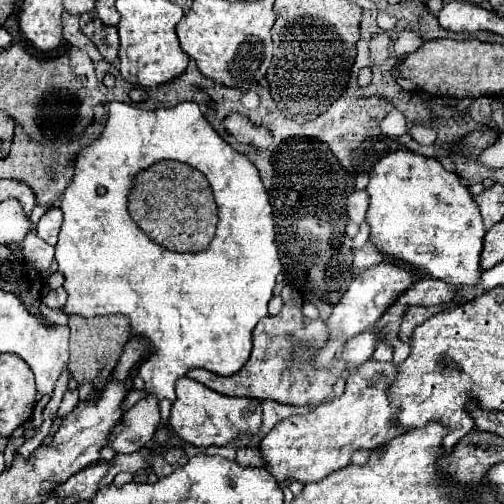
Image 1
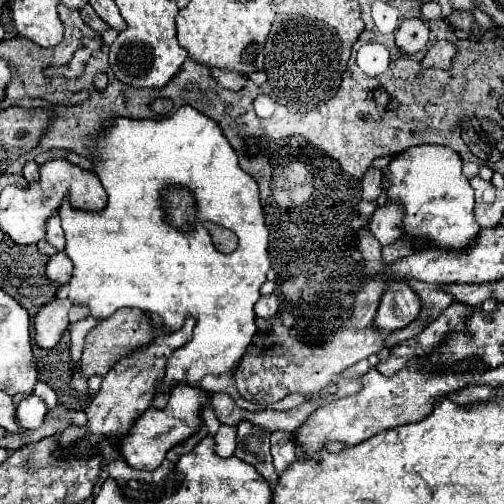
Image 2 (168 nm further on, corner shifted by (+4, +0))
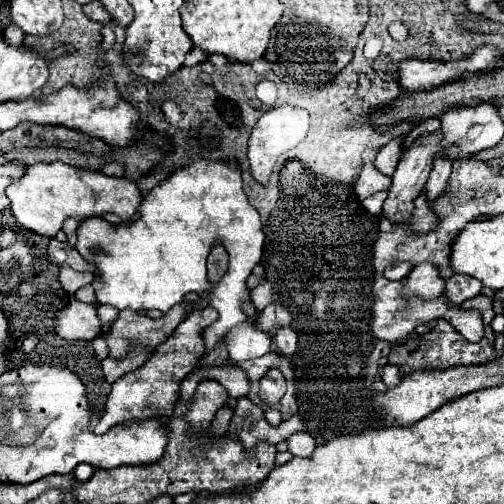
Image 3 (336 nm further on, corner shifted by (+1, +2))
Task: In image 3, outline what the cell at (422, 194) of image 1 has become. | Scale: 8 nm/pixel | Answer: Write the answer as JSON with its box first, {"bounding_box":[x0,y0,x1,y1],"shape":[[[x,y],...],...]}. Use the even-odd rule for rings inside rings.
{"bounding_box":[426,157,452,201],"shape":[[[438,157],[434,161],[434,167],[432,167],[430,177],[428,177],[428,183],[426,183],[426,193],[428,193],[428,199],[430,201],[436,201],[438,197],[444,195],[444,189],[448,185],[448,177],[450,177],[450,171],[452,171],[452,161],[450,159]]]}

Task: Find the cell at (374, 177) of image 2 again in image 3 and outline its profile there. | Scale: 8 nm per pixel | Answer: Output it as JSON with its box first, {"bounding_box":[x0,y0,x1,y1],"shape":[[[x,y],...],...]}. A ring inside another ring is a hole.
{"bounding_box":[374,137,404,177],"shape":[[[404,137],[402,139],[392,139],[390,143],[386,143],[380,151],[378,151],[378,157],[374,161],[374,165],[378,167],[378,171],[382,171],[384,175],[392,177],[394,171],[396,171],[396,165],[402,157],[402,143],[404,143]]]}

